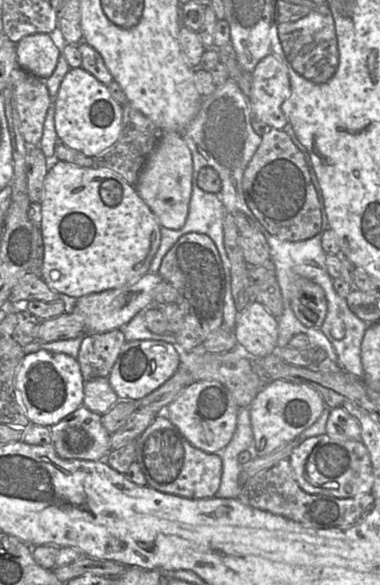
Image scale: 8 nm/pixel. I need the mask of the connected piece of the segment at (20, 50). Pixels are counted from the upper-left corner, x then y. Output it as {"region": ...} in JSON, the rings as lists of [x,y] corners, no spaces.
{"region":[[[46,33],[25,36],[16,43],[18,65],[40,79],[47,79],[52,75],[57,66],[57,62],[61,55],[61,45],[64,43],[63,41],[62,44],[59,44],[54,35]]]}

